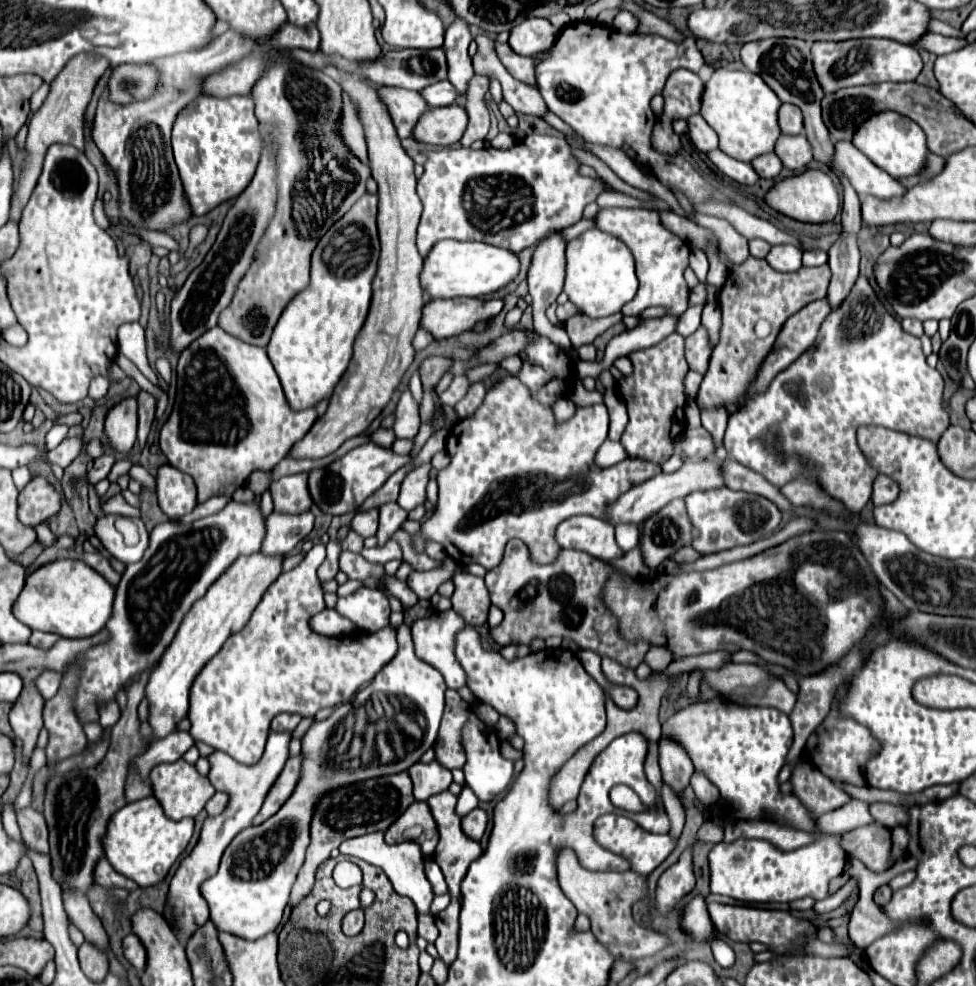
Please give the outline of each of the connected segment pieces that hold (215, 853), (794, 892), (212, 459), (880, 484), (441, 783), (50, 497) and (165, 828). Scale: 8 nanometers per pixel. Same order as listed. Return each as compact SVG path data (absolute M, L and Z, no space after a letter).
M271 732L267 746L265 746L265 754L263 758L253 764L253 766L245 766L245 764L233 764L233 758L225 752L213 752L211 756L207 756L209 760L209 780L215 786L215 790L225 792L229 796L229 802L225 806L225 810L219 816L213 818L205 818L203 822L203 830L199 836L197 846L191 850L191 854L179 864L173 880L171 880L171 888L169 888L169 902L173 906L173 914L175 914L175 922L179 928L179 938L185 942L197 928L201 928L207 920L209 920L209 910L207 910L207 902L203 900L199 886L211 878L217 868L219 868L219 860L221 854L225 852L225 848L231 844L231 840L245 828L249 828L253 824L253 818L257 816L257 812L263 806L263 800L267 796L267 792L271 790L273 782L277 780L277 776L281 774L287 758L289 758L289 740L291 736L287 732Z
M823 834L809 846L783 852L765 840L735 840L731 844L719 842L711 854L711 892L731 896L741 902L793 902L799 898L823 900L827 896L829 880L837 876L837 868L847 862L847 854L839 846L839 838Z
M215 326L179 356L177 400L161 428L161 450L171 466L187 472L195 480L197 504L201 504L211 496L233 496L253 470L275 468L287 456L287 450L309 432L315 420L315 408L295 412L287 406L281 382L263 348L251 346Z
M879 474L873 482L873 494L871 494L871 502L873 506L881 506L881 504L889 504L897 498L899 490L897 484L891 478L885 478L883 474Z
M417 762L409 768L409 776L413 780L413 796L415 800L427 800L443 790L449 788L451 780L451 772L443 770L443 766L439 766L437 762Z
M49 480L29 482L29 494L19 494L17 518L25 526L37 526L61 510L61 494Z
M153 796L135 800L119 808L107 822L107 832L103 836L103 852L111 866L139 886L153 886L165 878L173 862L187 848L193 834L193 820L183 818L179 822L169 820L163 808Z

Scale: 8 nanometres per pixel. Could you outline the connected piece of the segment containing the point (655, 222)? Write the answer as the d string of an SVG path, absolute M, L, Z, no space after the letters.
M605 208L597 218L599 230L617 236L633 254L635 270L639 278L639 290L631 302L623 306L625 316L639 316L649 306L667 306L673 314L683 314L687 310L689 288L683 278L685 268L689 266L689 245L673 232L669 232L657 212L653 210L633 210L633 208Z

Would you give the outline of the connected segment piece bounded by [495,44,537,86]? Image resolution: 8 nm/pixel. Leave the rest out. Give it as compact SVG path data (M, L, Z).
M495 44L495 50L499 54L499 60L503 62L503 66L509 70L509 74L529 86L537 86L535 82L535 68L533 68L533 58L525 58L525 56L517 56L515 52L511 52L509 44Z

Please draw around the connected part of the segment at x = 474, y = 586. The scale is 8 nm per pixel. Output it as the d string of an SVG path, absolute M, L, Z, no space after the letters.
M455 574L455 594L451 596L453 610L463 616L467 624L481 626L487 622L489 614L489 592L483 582L483 578L477 578L473 574Z

